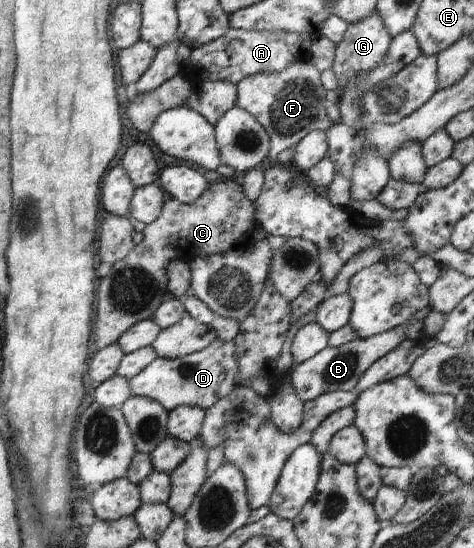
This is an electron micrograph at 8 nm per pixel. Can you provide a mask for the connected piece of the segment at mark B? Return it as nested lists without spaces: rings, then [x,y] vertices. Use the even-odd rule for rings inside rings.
[[[407,323],[365,339],[352,340],[336,348],[327,346],[307,361],[297,364],[297,367],[290,373],[291,385],[295,389],[295,395],[307,403],[307,401],[311,401],[323,393],[354,391],[355,385],[372,363],[379,361],[381,357],[391,353],[391,351],[395,351],[395,348],[406,340],[405,331],[407,331],[407,327],[405,325]]]

